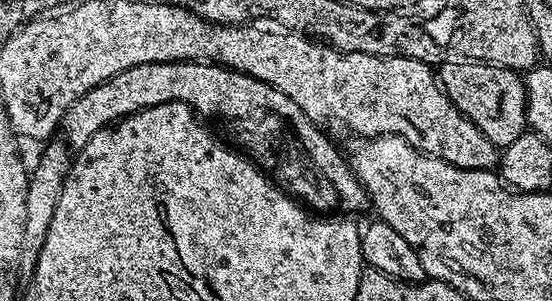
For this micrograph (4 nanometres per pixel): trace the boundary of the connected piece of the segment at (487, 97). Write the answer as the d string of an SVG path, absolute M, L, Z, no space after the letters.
M463 59L445 61L439 66L438 80L441 89L455 103L458 111L462 111L469 117L478 127L478 131L482 131L482 135L486 135L486 139L490 139L490 143L496 145L497 150L503 151L510 143L514 143L514 139L518 139L518 135L522 135L529 128L525 78L517 70L507 69L487 61L465 61Z

